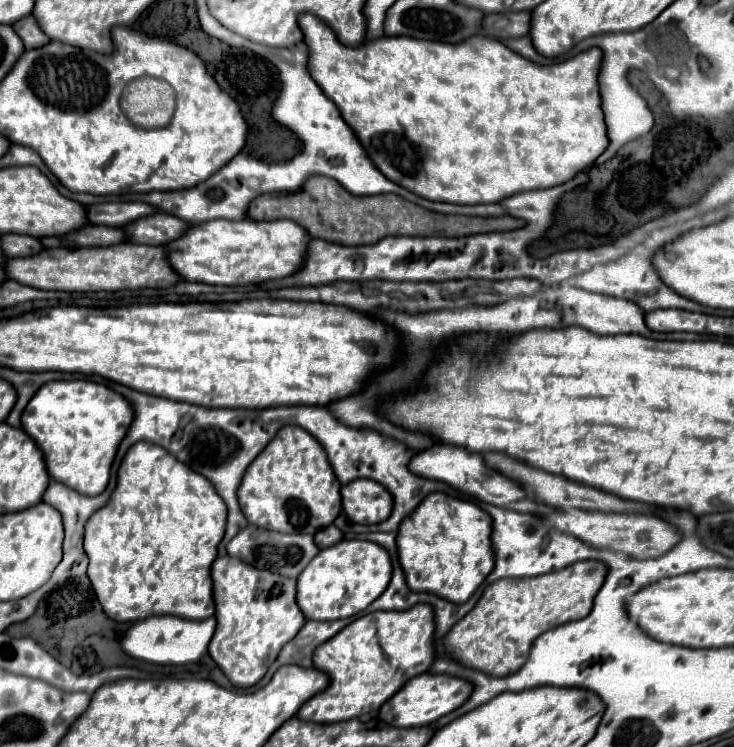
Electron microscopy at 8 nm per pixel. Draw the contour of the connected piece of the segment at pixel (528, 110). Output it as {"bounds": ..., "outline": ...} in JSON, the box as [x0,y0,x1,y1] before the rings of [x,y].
{"bounds":[299,14,609,204],"outline":[[[301,14],[299,26],[305,34],[305,44],[309,48],[309,70],[313,80],[323,88],[323,92],[339,106],[345,122],[355,130],[357,138],[363,142],[363,148],[367,150],[369,158],[375,162],[375,166],[393,182],[399,186],[411,190],[413,194],[435,200],[435,202],[451,202],[451,204],[495,204],[503,198],[515,196],[519,192],[537,190],[537,188],[553,188],[559,184],[565,184],[573,180],[579,172],[593,166],[593,162],[607,150],[609,138],[607,138],[607,126],[603,120],[601,110],[601,94],[599,94],[599,68],[603,52],[601,48],[589,48],[565,62],[541,66],[535,64],[521,54],[509,50],[499,40],[487,38],[487,36],[475,36],[461,44],[441,44],[441,42],[427,42],[407,36],[383,36],[381,40],[365,42],[359,48],[347,48],[337,42],[333,30],[317,16],[313,14]]]}

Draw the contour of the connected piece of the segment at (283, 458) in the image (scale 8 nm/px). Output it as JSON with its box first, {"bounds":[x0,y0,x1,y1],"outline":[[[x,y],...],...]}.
{"bounds":[237,424,341,534],"outline":[[[289,424],[283,426],[277,432],[277,438],[273,438],[267,448],[253,460],[253,464],[247,468],[241,488],[237,492],[241,510],[245,518],[261,528],[269,528],[275,532],[307,532],[315,534],[317,530],[333,524],[333,520],[341,512],[341,484],[337,476],[331,470],[331,464],[327,460],[327,454],[317,438],[313,438],[305,428]]]}

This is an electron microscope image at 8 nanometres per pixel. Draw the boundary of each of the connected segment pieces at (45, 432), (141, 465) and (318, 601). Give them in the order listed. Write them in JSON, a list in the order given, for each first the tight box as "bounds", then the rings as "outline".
[{"bounds":[23,380,133,496],"outline":[[[53,380],[39,388],[23,412],[23,430],[45,454],[53,480],[77,488],[89,496],[101,494],[111,478],[117,448],[133,422],[133,406],[127,398],[91,380]]]},{"bounds":[85,444,227,622],"outline":[[[135,444],[119,466],[117,488],[107,506],[97,510],[85,526],[85,552],[89,556],[87,576],[105,610],[117,622],[137,622],[149,616],[179,616],[203,620],[215,614],[211,564],[223,540],[227,506],[213,484],[181,464],[157,444]]]},{"bounds":[297,540,393,620],"outline":[[[341,540],[321,550],[297,578],[297,604],[309,620],[339,620],[363,612],[377,600],[393,574],[389,552],[367,540]]]}]

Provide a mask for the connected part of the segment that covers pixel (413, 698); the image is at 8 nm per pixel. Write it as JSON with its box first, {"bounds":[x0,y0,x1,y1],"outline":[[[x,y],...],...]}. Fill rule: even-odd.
{"bounds":[379,672,473,728],"outline":[[[425,672],[425,674],[409,680],[391,700],[387,700],[379,710],[379,718],[397,728],[425,726],[425,724],[431,724],[431,722],[439,720],[441,716],[453,712],[461,704],[465,704],[465,700],[471,696],[471,692],[473,692],[473,684],[469,680],[449,676],[449,674]]]}

